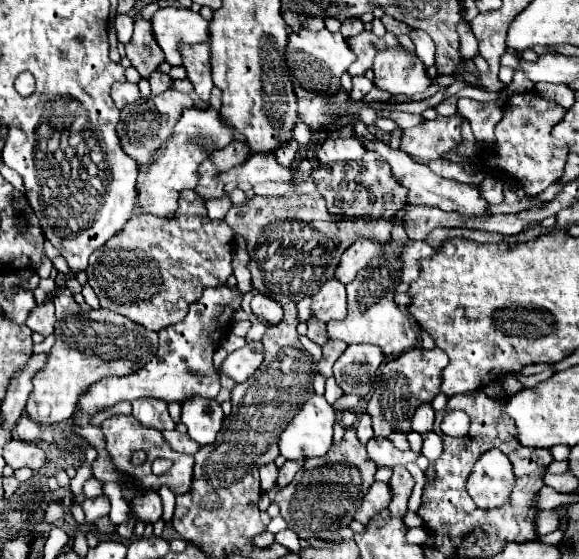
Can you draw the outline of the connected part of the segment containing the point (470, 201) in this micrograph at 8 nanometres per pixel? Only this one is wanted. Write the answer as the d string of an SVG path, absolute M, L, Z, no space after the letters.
M363 141L363 145L369 151L377 151L379 155L383 155L383 159L387 159L391 169L395 171L395 177L409 189L407 199L409 199L411 205L425 205L425 207L437 207L437 209L443 209L443 211L457 211L463 217L485 217L485 215L489 215L489 203L481 197L479 187L459 183L459 181L451 181L451 179L443 179L443 177L435 175L433 171L429 171L425 165L413 163L407 153L403 153L399 149L395 151L383 141L375 141L375 143Z

